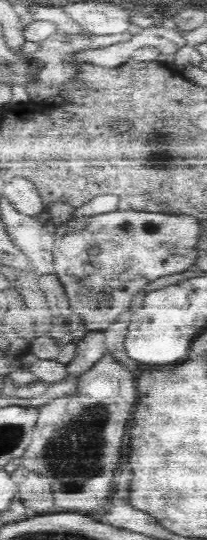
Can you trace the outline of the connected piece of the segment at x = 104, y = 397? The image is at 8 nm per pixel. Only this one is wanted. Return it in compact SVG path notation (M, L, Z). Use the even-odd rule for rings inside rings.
M109 354L101 358L79 380L77 395L50 400L38 409L32 442L23 454L22 465L50 481L51 512L111 512L111 496L115 496L115 480L119 480L119 468L123 468L123 448L131 440L127 424L131 424L135 406L135 386L132 373L121 368Z

